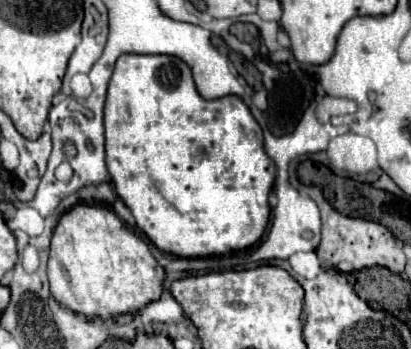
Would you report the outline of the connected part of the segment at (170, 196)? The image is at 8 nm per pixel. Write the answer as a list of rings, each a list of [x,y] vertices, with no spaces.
[[[119,56],[105,102],[105,138],[107,170],[115,190],[159,250],[181,258],[203,258],[245,250],[261,240],[271,216],[269,192],[275,180],[275,162],[263,150],[261,126],[239,96],[205,100],[195,88],[191,68],[181,58]]]

